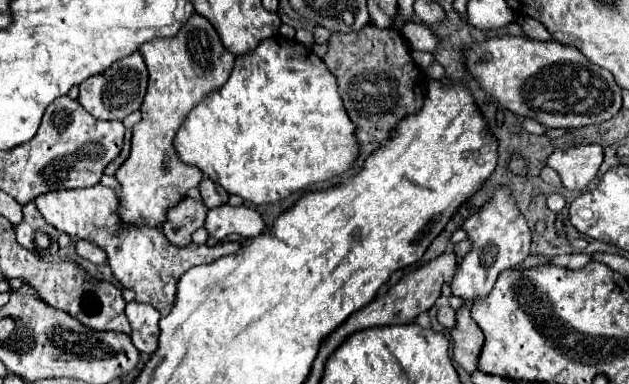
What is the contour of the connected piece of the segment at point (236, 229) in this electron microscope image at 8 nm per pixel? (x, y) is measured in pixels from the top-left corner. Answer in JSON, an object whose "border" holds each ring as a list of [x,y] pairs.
{"border":[[[227,203],[219,205],[215,209],[209,209],[205,219],[207,233],[217,241],[227,239],[227,235],[239,235],[241,239],[249,239],[259,235],[263,227],[265,227],[263,217],[247,205],[241,207],[231,207]]]}

